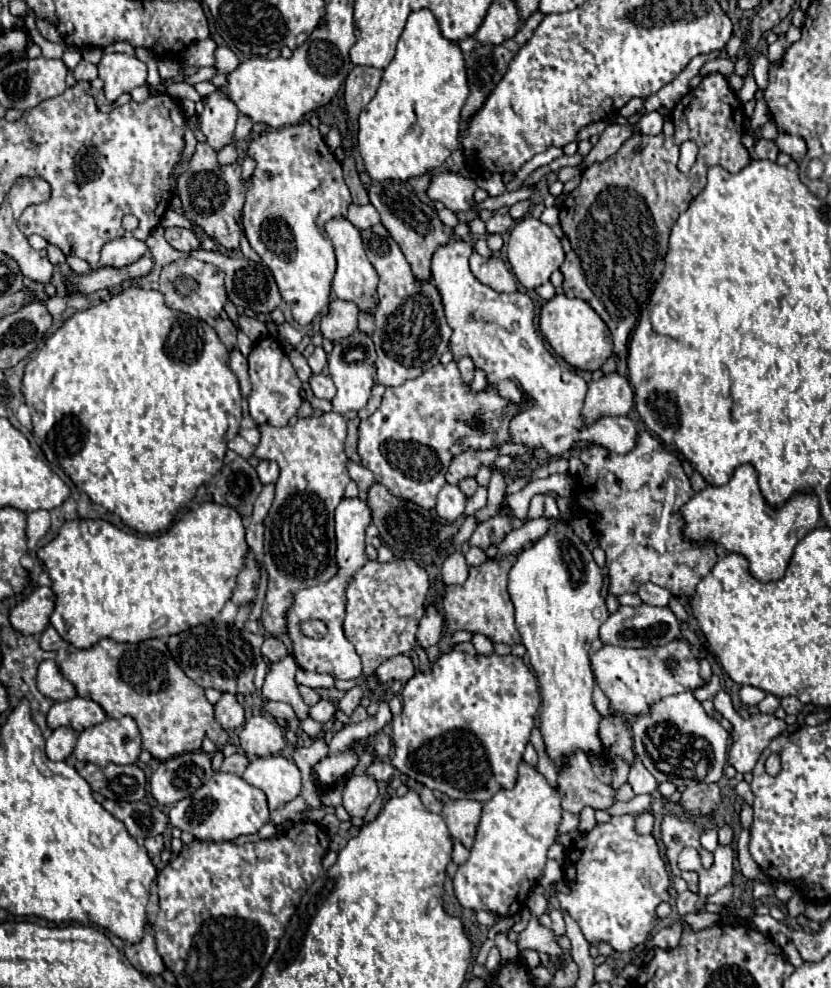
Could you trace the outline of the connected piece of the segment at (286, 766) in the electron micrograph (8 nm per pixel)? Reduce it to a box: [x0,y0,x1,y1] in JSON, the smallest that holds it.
[243,754,301,808]

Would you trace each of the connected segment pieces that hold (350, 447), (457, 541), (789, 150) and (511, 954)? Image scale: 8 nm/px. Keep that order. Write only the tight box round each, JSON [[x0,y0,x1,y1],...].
[[345,418,361,460],[451,516,477,546],[777,134,807,162],[495,934,519,964]]

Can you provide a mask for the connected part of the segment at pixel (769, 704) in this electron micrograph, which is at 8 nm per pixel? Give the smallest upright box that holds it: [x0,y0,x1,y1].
[757,694,779,714]

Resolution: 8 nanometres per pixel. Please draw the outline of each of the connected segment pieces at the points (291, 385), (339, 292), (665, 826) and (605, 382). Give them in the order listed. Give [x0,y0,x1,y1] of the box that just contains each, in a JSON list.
[[247,336,303,426],[325,218,379,312],[661,816,713,892],[581,372,633,426]]

